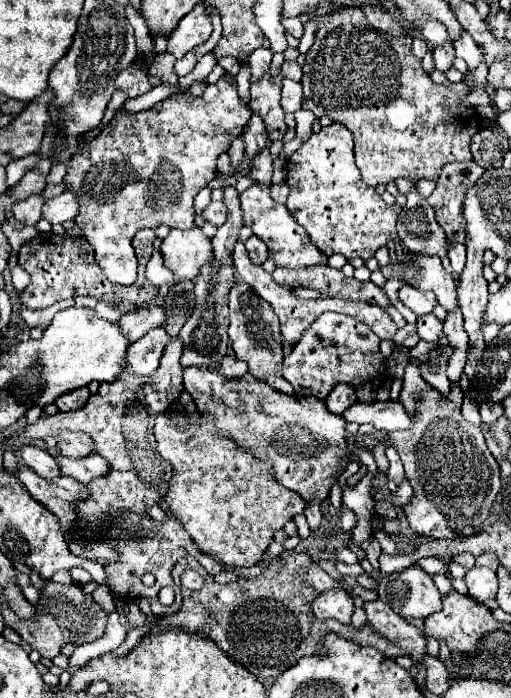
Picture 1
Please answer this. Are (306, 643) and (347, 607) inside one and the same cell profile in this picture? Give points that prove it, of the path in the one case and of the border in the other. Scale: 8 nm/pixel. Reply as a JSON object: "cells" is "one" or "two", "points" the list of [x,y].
{"cells":"two","points":[[319,593],[318,596],[316,596],[316,599],[313,601],[312,610],[317,619],[320,619],[321,621],[327,621]]}

